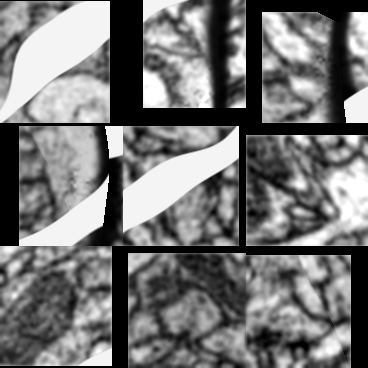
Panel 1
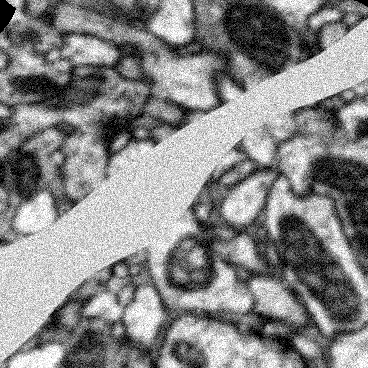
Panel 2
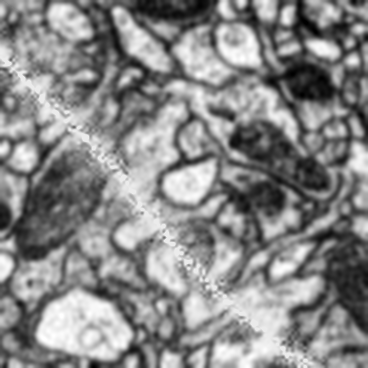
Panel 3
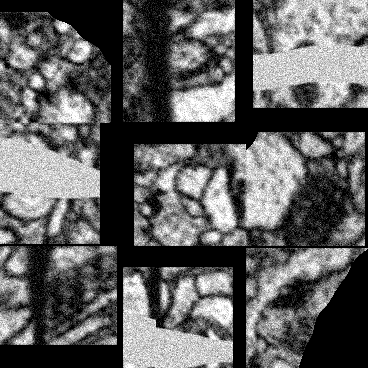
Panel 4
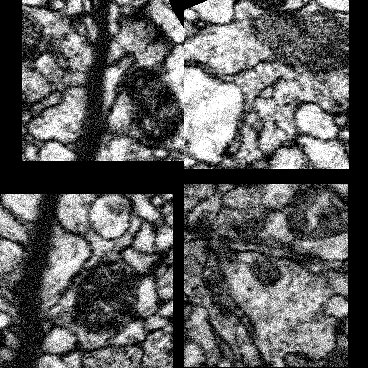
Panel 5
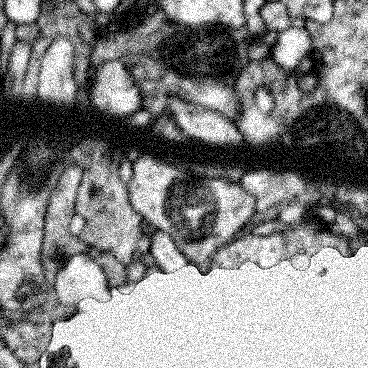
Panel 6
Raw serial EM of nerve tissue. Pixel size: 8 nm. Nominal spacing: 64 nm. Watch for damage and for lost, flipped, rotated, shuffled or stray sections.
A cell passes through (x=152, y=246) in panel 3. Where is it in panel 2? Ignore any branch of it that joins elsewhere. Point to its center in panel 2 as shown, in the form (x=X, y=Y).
(x=144, y=317)

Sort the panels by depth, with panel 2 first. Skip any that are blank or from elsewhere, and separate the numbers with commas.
2, 6, 4, 5, 3, 1

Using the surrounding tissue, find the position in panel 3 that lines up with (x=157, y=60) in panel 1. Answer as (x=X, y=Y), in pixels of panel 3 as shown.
(x=110, y=293)

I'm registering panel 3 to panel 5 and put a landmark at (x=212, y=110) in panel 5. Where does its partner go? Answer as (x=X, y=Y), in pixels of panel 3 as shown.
(x=90, y=318)

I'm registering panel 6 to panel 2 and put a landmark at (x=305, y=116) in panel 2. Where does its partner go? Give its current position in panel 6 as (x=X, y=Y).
(x=253, y=84)

